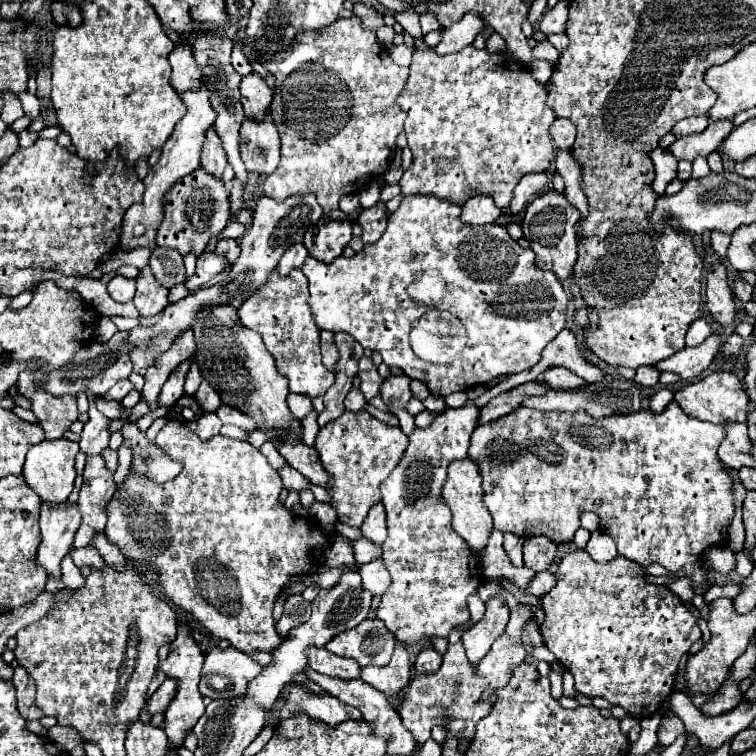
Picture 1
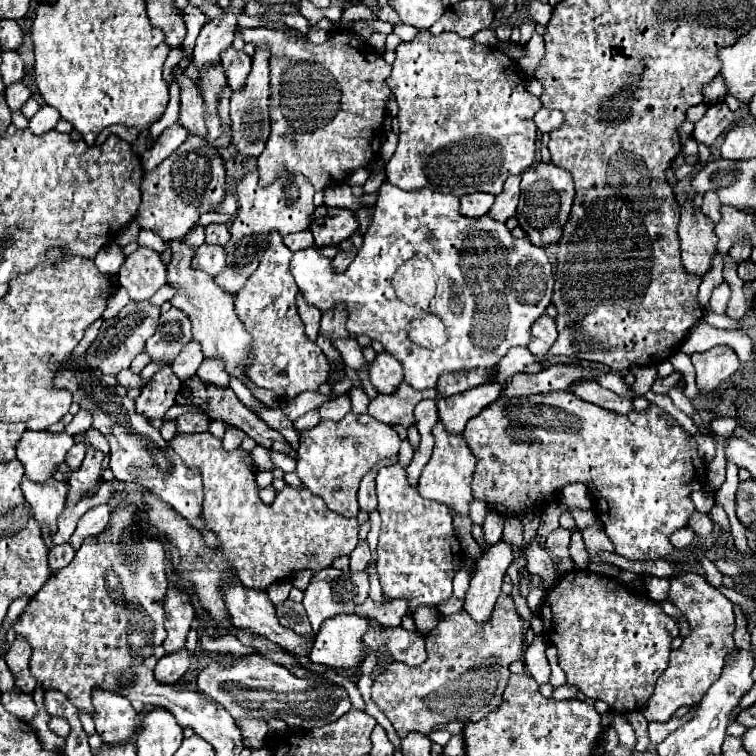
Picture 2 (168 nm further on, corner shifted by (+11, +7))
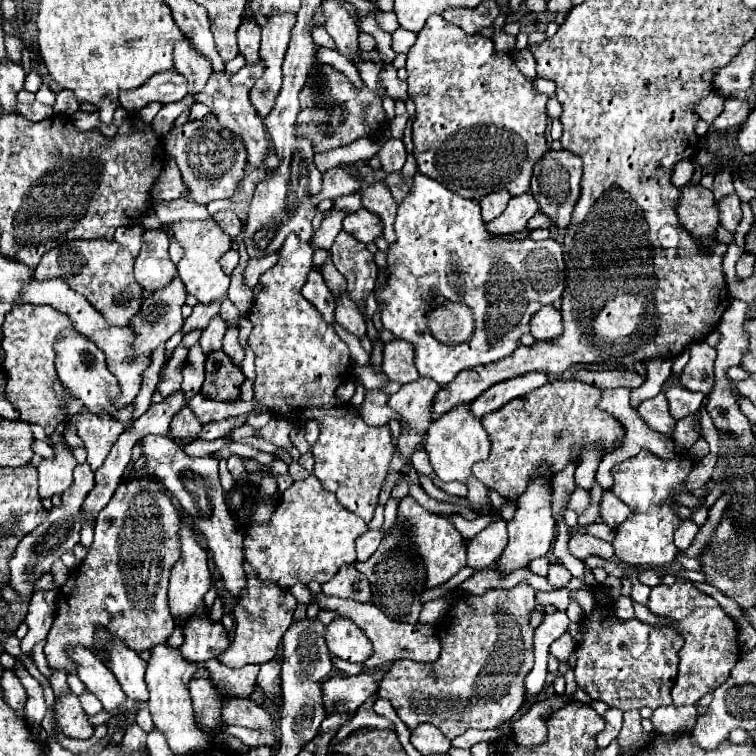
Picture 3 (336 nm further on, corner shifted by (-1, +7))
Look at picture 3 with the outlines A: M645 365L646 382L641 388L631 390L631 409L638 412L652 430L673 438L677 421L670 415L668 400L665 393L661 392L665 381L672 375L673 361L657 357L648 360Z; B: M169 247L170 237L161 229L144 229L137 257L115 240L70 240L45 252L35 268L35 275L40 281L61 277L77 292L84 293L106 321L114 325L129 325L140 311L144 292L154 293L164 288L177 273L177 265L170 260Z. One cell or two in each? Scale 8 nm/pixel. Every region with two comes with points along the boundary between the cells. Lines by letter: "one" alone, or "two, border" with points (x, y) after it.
A: two, border (660, 392), (651, 398), (645, 399), (636, 411)
B: two, border (135, 257), (133, 274), (135, 280), (144, 291)

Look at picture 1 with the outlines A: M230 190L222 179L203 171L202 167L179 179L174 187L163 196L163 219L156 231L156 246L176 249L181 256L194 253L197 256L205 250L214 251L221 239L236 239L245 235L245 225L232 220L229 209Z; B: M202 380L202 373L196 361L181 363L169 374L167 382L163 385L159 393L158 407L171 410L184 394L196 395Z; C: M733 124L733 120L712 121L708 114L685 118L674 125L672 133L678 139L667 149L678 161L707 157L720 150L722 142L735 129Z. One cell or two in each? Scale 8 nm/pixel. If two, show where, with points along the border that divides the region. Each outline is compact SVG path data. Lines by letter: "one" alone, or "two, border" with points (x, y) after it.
A: two, border (231, 219), (220, 232), (208, 241), (206, 249)
B: two, border (190, 361), (183, 384), (184, 393)
C: two, border (710, 120), (706, 127), (699, 132), (677, 137)

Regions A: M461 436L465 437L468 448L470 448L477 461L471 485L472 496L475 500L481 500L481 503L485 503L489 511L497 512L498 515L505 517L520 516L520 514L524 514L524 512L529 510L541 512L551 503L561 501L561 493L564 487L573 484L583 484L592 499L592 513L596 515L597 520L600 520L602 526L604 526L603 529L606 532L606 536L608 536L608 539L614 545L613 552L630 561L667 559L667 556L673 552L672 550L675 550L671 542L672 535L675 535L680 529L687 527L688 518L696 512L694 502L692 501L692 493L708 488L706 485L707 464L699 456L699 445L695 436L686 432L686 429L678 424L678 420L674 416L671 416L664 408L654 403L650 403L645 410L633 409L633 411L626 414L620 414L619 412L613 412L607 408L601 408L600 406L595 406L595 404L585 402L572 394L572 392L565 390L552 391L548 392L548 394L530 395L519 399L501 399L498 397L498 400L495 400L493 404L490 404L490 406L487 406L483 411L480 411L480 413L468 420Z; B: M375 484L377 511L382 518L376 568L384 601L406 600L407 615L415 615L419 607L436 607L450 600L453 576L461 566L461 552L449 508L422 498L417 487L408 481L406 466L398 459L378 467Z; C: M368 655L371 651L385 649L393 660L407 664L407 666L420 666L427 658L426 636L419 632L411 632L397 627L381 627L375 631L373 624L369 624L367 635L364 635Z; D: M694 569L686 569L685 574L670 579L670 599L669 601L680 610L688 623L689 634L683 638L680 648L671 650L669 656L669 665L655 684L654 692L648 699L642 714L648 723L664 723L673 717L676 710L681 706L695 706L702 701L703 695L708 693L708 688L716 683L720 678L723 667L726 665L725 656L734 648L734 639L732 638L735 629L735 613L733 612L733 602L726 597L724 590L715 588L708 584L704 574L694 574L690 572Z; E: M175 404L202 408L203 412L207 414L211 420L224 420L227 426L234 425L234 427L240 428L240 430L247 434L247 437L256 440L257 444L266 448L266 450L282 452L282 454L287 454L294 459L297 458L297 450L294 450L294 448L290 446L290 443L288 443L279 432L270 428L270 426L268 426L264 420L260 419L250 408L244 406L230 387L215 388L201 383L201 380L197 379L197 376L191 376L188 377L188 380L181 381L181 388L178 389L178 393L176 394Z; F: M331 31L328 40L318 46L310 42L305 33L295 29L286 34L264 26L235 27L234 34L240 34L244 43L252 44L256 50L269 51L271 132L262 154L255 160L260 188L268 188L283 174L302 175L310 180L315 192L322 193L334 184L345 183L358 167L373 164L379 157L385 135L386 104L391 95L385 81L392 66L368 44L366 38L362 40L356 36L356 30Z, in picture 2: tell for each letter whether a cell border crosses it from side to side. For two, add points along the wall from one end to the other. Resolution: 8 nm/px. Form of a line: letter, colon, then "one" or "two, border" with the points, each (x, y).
A: one
B: one
C: one
D: one
E: one
F: one

